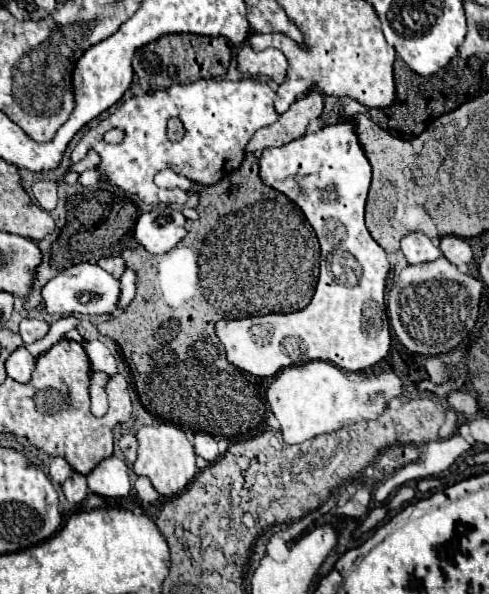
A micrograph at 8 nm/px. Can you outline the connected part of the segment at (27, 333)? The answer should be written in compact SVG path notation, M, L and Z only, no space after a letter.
M35 317L33 319L21 319L19 335L21 335L25 345L31 345L31 343L43 339L49 333L49 327L51 325L47 321L43 321L43 319L35 319Z

